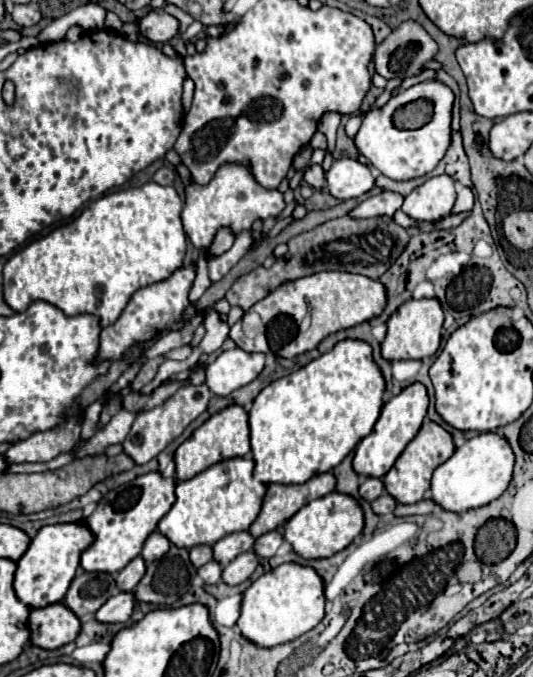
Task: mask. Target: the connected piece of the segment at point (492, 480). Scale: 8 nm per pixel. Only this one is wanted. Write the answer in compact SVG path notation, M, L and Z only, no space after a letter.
M479 433L435 469L431 477L431 499L453 513L483 507L507 489L513 475L513 463L515 455L505 439L495 433Z

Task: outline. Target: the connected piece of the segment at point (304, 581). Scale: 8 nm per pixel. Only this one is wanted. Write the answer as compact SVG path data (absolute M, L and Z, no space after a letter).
M283 563L269 573L255 579L245 591L241 601L241 617L237 619L239 633L259 645L275 647L289 643L303 633L311 631L325 615L325 595L323 581L311 567L301 567L297 563Z

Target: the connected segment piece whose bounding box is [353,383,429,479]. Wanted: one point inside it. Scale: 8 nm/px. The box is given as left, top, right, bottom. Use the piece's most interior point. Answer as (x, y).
(400, 419)

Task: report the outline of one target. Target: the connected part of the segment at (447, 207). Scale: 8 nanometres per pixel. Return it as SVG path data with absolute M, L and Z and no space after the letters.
M449 175L431 177L405 197L401 211L415 221L433 221L449 215L455 197L455 181Z

